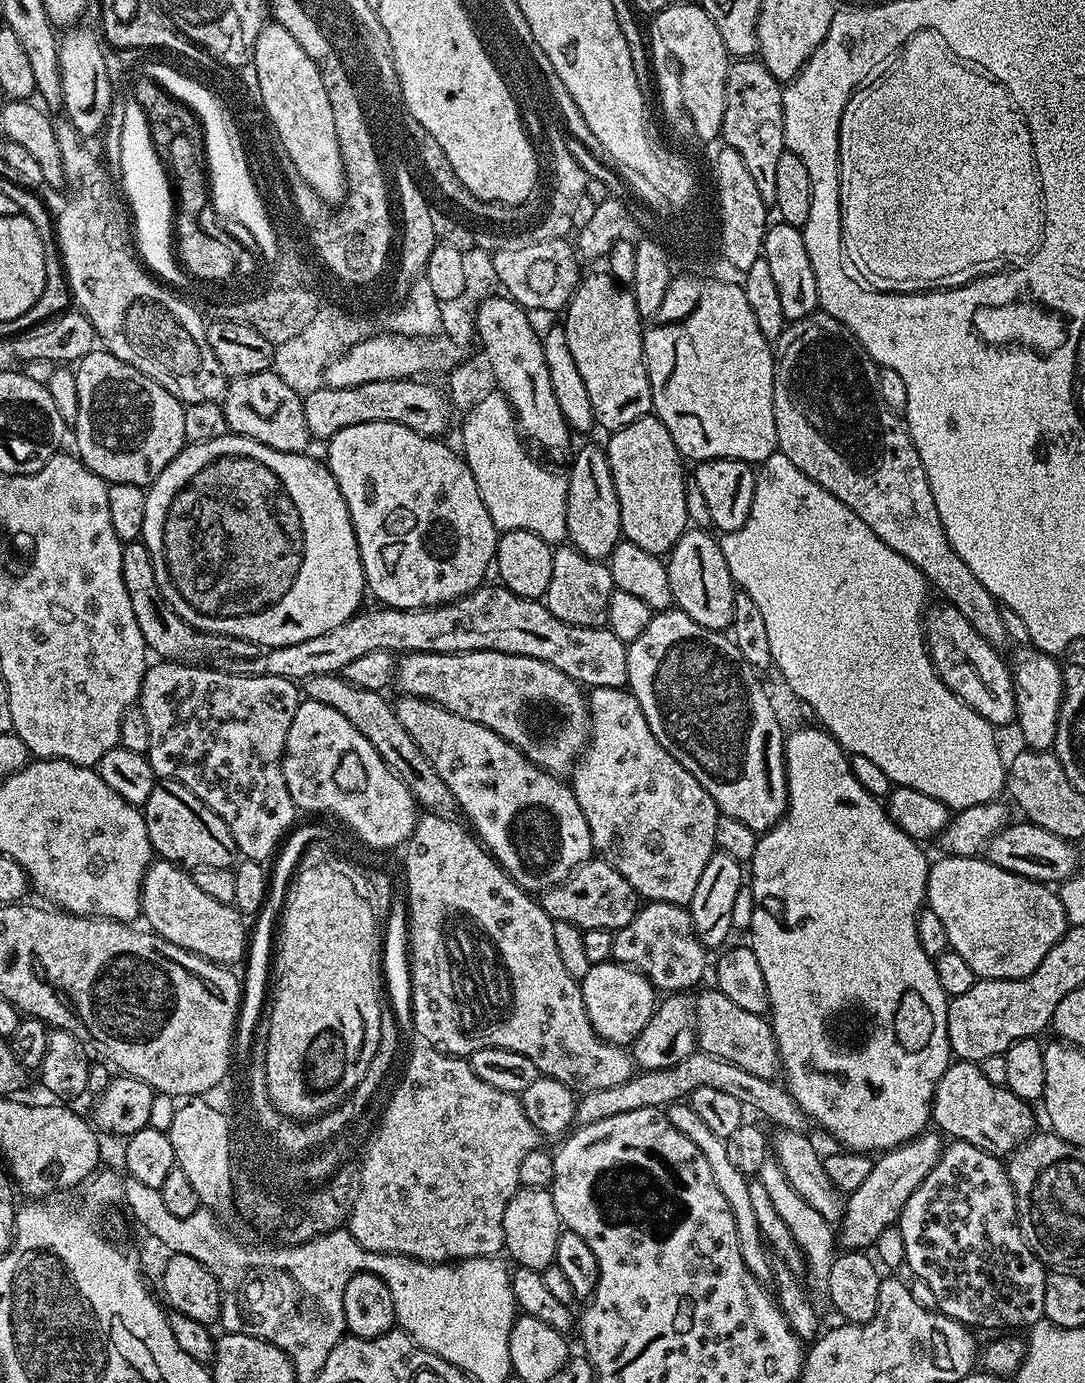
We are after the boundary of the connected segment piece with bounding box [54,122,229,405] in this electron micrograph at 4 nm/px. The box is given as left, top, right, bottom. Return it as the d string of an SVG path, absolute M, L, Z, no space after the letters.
M67 122L56 124L56 137L58 138L58 150L62 153L62 166L64 167L64 178L68 192L68 201L57 211L54 216L56 226L56 241L60 244L60 258L64 261L64 275L68 278L68 290L71 299L74 301L75 307L83 312L85 316L90 318L90 322L94 326L97 337L102 341L103 347L109 352L113 352L122 362L126 362L130 366L137 368L142 374L146 374L154 382L158 382L170 394L174 394L174 398L178 398L180 403L193 404L194 402L210 402L211 400L220 402L224 399L224 392L228 389L229 377L225 376L222 366L218 366L218 358L214 358L214 350L210 350L210 342L208 341L208 329L206 320L187 299L181 298L175 291L169 290L157 277L151 275L143 263L138 259L137 253L134 251L133 245L128 244L124 240L116 240L116 228L112 225L112 220L108 217L108 204L96 192L91 192L84 185L84 180L96 180L100 176L100 160L87 148L85 137L80 136L74 126Z

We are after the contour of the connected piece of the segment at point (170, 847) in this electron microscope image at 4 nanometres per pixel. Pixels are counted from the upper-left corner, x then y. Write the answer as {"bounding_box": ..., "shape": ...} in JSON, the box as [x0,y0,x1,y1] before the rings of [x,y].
{"bounding_box":[142,779,238,870],"shape":[[[161,779],[150,790],[150,798],[142,805],[146,830],[150,834],[152,851],[161,860],[168,860],[170,863],[177,865],[185,870],[191,870],[198,866],[222,866],[223,868],[232,868],[237,863],[238,853],[236,843],[222,818],[202,802],[186,786],[182,786],[177,780]]]}

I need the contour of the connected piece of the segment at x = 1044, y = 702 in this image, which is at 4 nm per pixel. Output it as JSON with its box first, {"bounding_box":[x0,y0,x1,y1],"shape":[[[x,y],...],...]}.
{"bounding_box":[1010,646,1064,752],"shape":[[[1020,646],[1015,649],[1012,660],[1010,656],[1010,671],[1014,690],[1016,691],[1016,718],[1015,723],[1020,724],[1020,732],[1029,749],[1033,752],[1047,752],[1055,745],[1056,731],[1058,730],[1058,714],[1060,703],[1064,701],[1064,669],[1058,663],[1055,655],[1041,652],[1036,646]]]}

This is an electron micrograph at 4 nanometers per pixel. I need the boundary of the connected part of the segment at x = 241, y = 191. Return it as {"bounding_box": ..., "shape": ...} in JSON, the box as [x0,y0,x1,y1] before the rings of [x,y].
{"bounding_box":[142,62,276,261],"shape":[[[150,62],[145,66],[142,74],[147,80],[159,82],[167,93],[195,113],[203,130],[202,152],[206,171],[209,175],[211,209],[215,210],[220,217],[232,220],[236,225],[244,228],[252,236],[257,246],[255,246],[257,253],[260,256],[268,254],[271,261],[274,252],[276,252],[274,238],[272,238],[268,221],[264,217],[264,210],[260,206],[260,200],[254,194],[254,188],[252,188],[252,184],[250,184],[250,180],[246,176],[246,168],[244,168],[244,158],[242,158],[242,152],[240,152],[238,136],[236,136],[234,126],[232,126],[228,114],[224,112],[224,108],[204,88],[200,88],[198,84],[194,84],[194,82],[182,78],[180,74],[176,74],[176,66],[171,63]]]}

